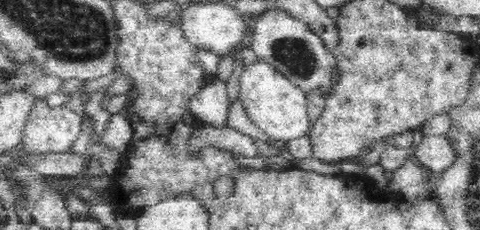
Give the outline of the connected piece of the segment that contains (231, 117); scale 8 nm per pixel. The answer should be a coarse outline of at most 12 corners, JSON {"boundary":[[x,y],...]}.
{"boundary":[[236,98],[228,107],[227,126],[289,152],[288,143],[269,137],[256,126]]}

